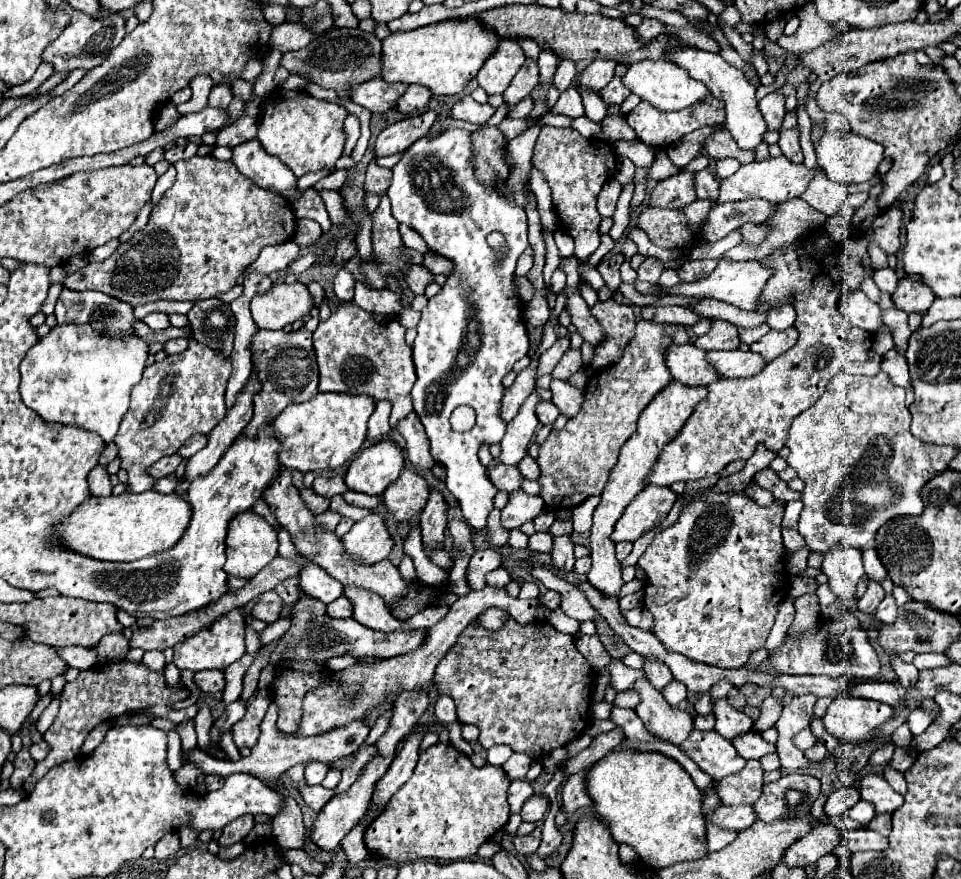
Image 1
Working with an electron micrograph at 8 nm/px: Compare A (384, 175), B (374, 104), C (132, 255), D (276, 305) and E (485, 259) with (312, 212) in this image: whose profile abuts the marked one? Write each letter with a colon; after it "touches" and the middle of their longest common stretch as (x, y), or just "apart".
A: apart
B: apart
C: touches (292, 210)
D: apart
E: apart

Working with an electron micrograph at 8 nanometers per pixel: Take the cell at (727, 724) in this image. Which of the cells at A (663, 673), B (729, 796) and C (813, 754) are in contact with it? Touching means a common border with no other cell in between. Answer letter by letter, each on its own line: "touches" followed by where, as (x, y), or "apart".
A: apart
B: apart
C: apart

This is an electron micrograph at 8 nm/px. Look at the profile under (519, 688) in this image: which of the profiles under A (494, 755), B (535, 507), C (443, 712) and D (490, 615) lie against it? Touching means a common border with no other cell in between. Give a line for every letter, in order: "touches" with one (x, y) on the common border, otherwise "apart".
A: touches (503, 744)
B: apart
C: touches (453, 702)
D: touches (491, 630)

